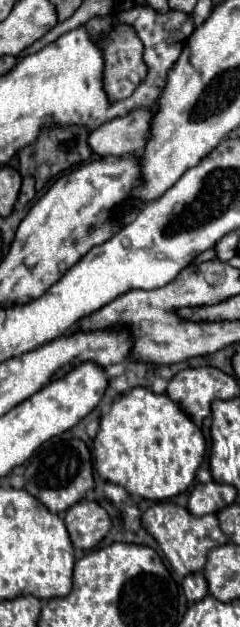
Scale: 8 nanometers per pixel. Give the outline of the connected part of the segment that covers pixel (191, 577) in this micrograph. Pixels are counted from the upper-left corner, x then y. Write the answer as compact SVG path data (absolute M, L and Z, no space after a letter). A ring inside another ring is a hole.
M194 572L194 574L188 574L182 582L182 588L184 588L184 594L188 598L188 602L198 602L200 598L204 598L208 594L208 586L206 586L206 578L202 572Z

